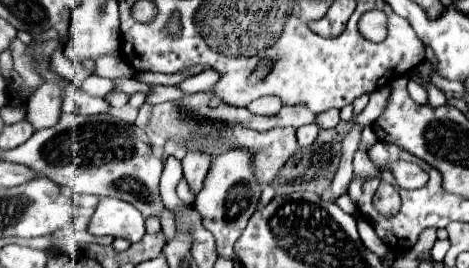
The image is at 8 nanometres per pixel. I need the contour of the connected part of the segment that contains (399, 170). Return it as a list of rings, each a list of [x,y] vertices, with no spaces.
[[[396,161],[392,165],[392,173],[396,177],[398,187],[404,189],[416,189],[423,187],[428,181],[428,174],[424,173],[418,165],[406,163],[406,161]]]

